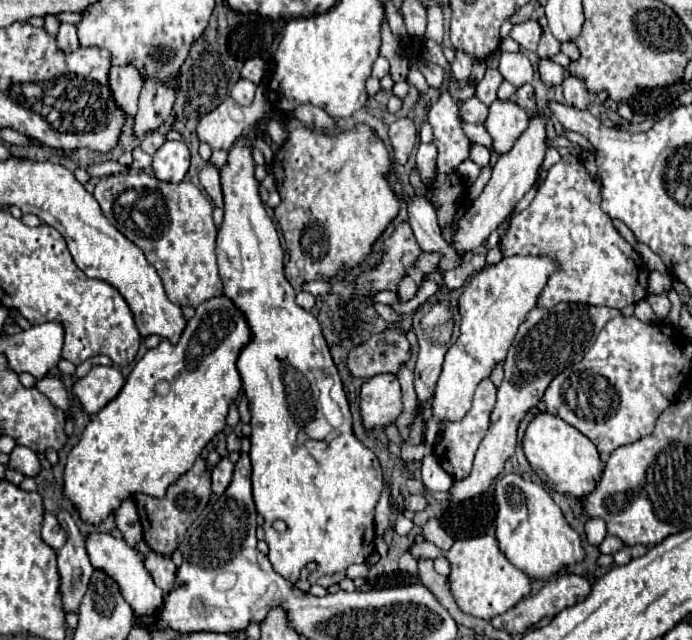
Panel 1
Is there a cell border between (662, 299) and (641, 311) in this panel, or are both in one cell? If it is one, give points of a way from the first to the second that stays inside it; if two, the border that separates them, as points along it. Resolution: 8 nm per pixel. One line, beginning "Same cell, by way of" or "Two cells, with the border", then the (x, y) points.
Two cells, with the border (645, 299), (646, 302), (648, 302), (648, 304), (650, 304), (650, 306), (652, 307), (652, 310), (655, 312), (655, 318)

